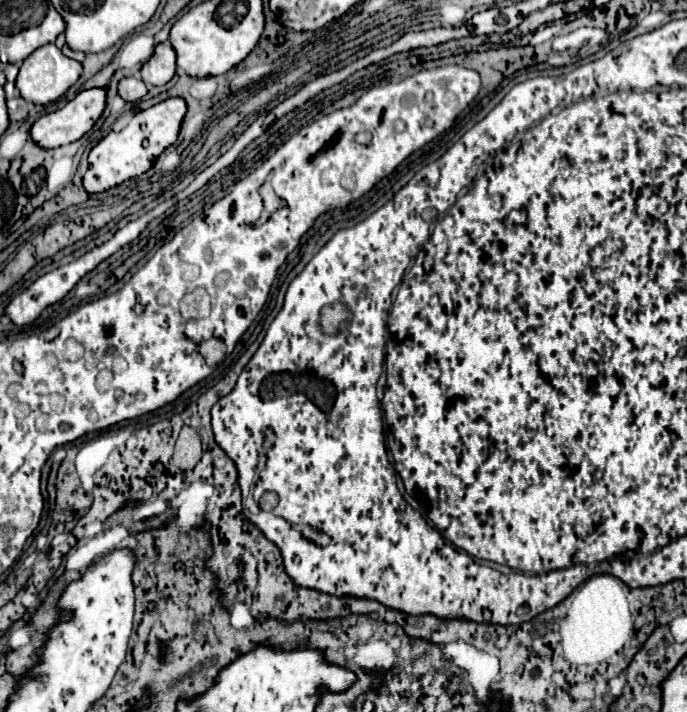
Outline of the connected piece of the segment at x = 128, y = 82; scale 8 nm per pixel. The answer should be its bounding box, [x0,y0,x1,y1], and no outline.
[119,78,147,102]

